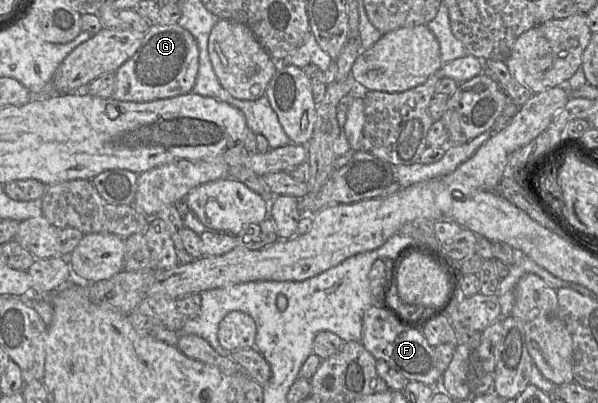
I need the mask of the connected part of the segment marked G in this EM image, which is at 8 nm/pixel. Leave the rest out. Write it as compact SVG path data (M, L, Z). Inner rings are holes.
M152 23L135 54L115 72L115 91L112 98L118 101L149 102L171 98L191 92L199 68L199 50L193 35L178 23L162 25Z

